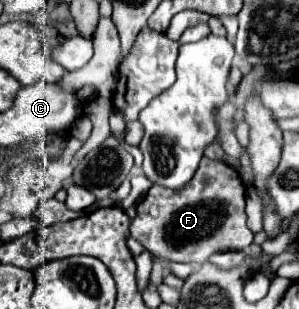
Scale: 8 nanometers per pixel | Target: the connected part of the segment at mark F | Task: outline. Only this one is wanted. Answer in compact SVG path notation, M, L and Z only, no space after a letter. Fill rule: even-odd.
M203 157L195 177L183 189L173 191L173 189L165 189L159 185L153 185L149 189L149 193L137 207L137 217L131 223L131 233L157 259L177 261L177 263L199 263L201 265L213 253L241 251L253 241L253 233L247 227L247 215L245 215L245 185L233 167L225 165L223 161L211 161Z

